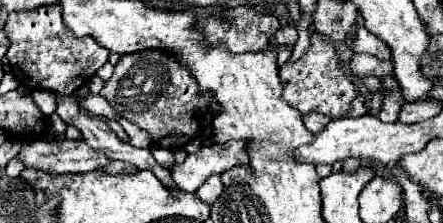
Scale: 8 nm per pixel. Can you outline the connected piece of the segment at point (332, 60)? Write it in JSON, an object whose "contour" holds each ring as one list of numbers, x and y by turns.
{"contour":[[311,32,309,48,299,60,287,60,279,68,279,78,283,84,283,100,287,100,301,114,319,112,331,120,345,118,351,110,351,100,359,94,357,84,351,82,341,70,341,58,335,46,323,38,319,32]]}

